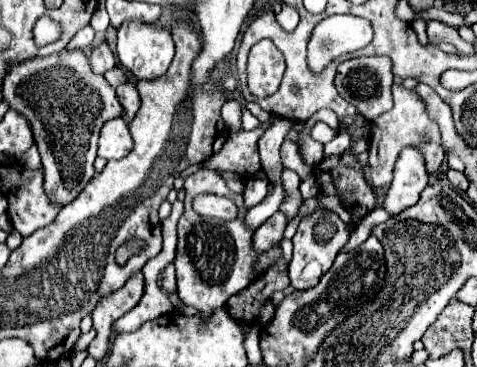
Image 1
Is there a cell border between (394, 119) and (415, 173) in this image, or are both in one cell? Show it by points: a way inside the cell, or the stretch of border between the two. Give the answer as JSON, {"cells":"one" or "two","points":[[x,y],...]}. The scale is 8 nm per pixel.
{"cells":"two","points":[[387,187],[393,181],[394,167],[401,152],[408,147],[421,151],[422,157],[427,161],[425,164],[427,174],[430,175]]}

